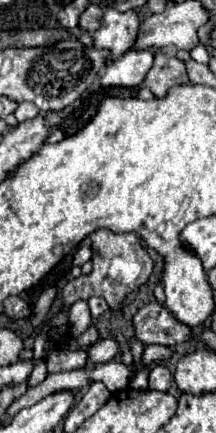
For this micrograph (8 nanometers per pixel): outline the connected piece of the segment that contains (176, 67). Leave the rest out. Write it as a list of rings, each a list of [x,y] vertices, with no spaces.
[[[156,52],[154,66],[150,68],[144,80],[144,86],[150,88],[156,98],[162,98],[168,92],[168,88],[176,84],[190,84],[184,62],[178,60],[176,56],[166,56],[162,52]]]

